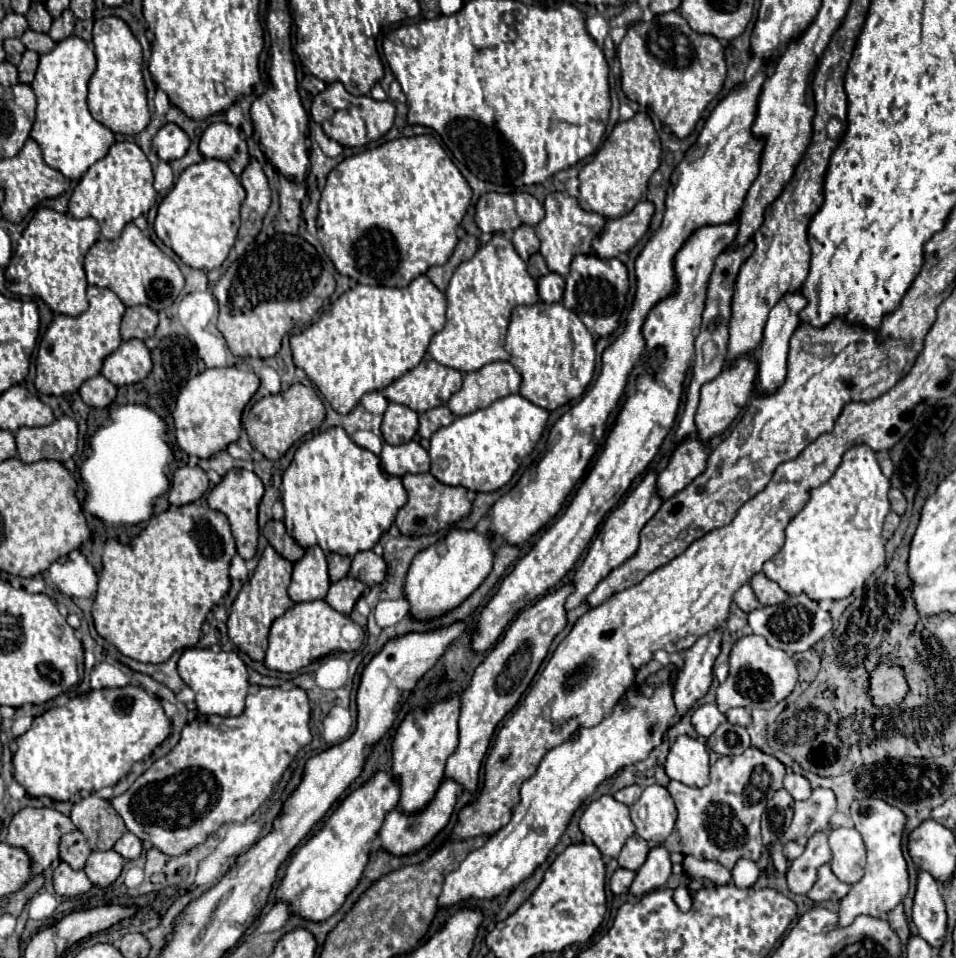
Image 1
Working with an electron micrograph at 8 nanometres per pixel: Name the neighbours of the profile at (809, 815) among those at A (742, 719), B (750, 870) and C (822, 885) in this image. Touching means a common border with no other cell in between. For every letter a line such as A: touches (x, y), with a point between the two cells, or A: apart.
A: apart
B: apart
C: apart

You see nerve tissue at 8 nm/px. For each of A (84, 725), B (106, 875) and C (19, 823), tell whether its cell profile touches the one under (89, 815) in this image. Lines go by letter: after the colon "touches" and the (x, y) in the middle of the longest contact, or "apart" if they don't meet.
A: touches (83, 794)
B: touches (102, 850)
C: touches (72, 822)

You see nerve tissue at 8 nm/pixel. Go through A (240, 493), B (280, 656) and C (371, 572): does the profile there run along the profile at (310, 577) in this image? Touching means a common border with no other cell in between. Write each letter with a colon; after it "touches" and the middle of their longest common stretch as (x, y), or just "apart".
A: apart
B: touches (309, 600)
C: apart

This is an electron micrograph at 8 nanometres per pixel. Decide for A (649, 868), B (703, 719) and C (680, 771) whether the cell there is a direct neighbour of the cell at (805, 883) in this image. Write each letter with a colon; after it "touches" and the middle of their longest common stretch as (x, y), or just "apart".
A: apart
B: apart
C: apart

